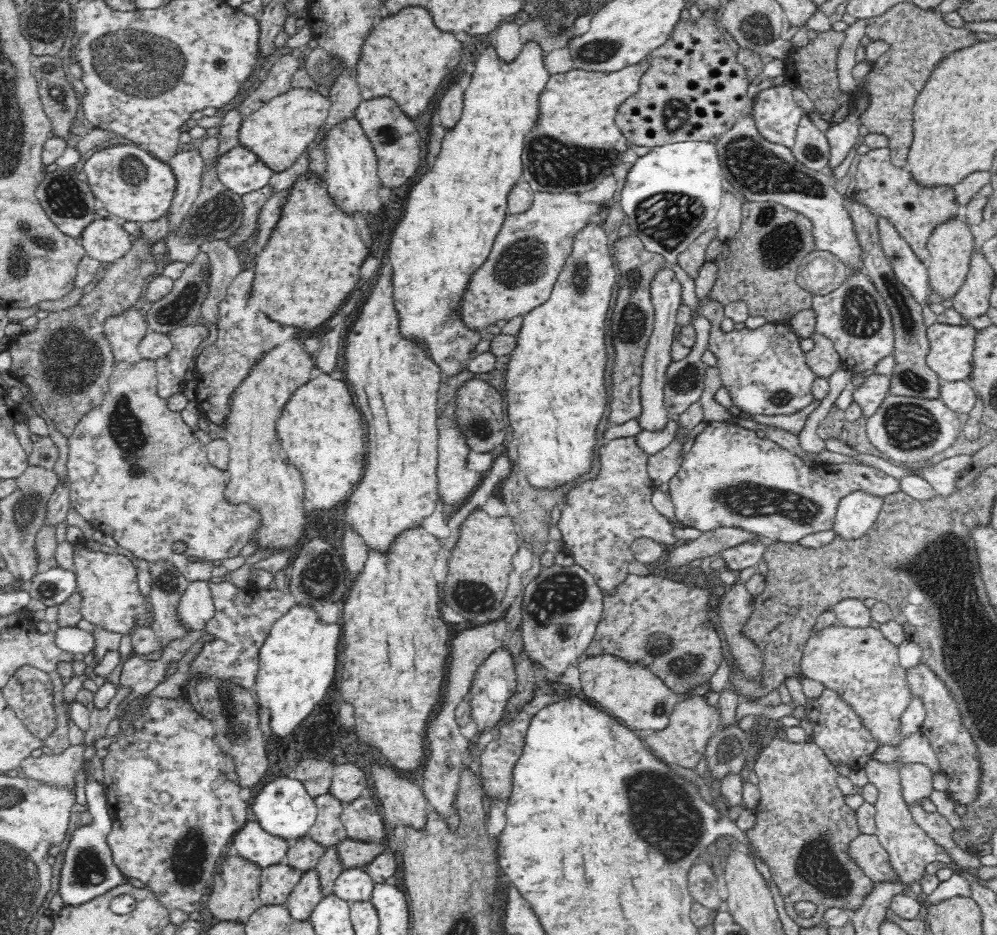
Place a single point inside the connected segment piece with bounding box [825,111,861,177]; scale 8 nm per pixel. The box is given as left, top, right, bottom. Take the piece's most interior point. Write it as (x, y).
(842, 137)

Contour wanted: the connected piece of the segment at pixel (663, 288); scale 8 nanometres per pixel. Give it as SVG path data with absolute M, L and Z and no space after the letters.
M670 265L662 268L656 278L650 284L650 295L654 303L654 330L648 342L646 355L642 364L642 414L638 417L642 430L661 429L671 416L663 405L663 388L665 387L665 378L667 368L674 362L671 358L673 340L675 339L674 330L676 330L676 313L682 299L682 286L676 279L676 275Z

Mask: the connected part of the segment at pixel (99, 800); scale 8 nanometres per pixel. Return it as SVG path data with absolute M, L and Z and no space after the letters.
M94 746L86 747L83 756L84 764L84 792L88 805L88 812L94 816L94 822L88 830L80 830L78 838L70 842L70 848L65 851L62 864L58 892L65 905L79 905L80 903L104 894L108 889L120 883L130 882L124 877L116 866L113 865L110 849L104 838L110 834L111 818L109 815L109 800L103 784L94 779L94 772L90 771L90 762L94 758Z

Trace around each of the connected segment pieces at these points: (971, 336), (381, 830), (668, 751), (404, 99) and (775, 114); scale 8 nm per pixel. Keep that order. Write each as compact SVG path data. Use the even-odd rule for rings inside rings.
M940 324L928 326L931 352L927 361L942 380L968 380L973 371L977 330L972 325Z
M371 794L344 804L340 818L348 839L354 841L378 843L387 831L387 823L378 813Z
M692 696L679 702L670 715L668 726L664 730L651 732L646 736L644 744L654 756L666 764L695 769L705 754L708 740L719 726L719 713L716 707L710 706L703 696Z
M406 8L396 16L386 18L366 38L362 46L361 62L357 66L357 82L363 101L381 97L394 100L402 113L418 119L428 110L438 90L448 82L450 74L462 60L462 44L453 34L434 28L434 22L425 8Z
M792 86L762 90L754 104L753 116L763 138L775 144L794 146L803 109L794 102Z

